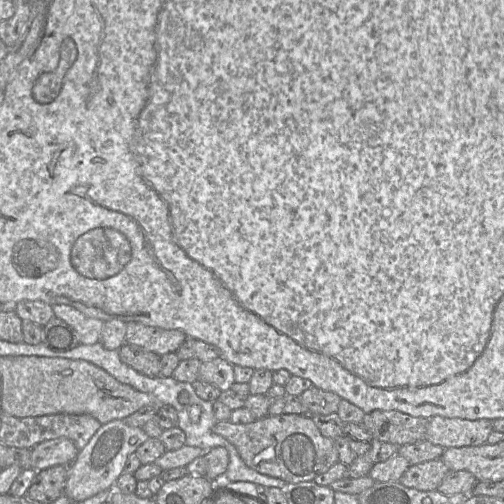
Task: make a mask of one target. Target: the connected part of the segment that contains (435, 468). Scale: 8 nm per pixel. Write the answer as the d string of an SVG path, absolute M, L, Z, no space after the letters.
M440 459L411 465L402 475L399 482L408 488L419 491L437 490L449 468Z

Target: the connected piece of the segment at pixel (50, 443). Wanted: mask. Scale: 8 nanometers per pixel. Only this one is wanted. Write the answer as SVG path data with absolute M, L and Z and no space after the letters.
M67 438L43 441L31 448L31 468L38 472L52 466L63 465L75 460L78 452L74 443Z

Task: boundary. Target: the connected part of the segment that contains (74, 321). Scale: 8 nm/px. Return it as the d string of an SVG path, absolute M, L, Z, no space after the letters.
M53 305L52 310L57 318L63 320L76 331L81 344L93 345L101 341L103 320L88 317L68 305Z

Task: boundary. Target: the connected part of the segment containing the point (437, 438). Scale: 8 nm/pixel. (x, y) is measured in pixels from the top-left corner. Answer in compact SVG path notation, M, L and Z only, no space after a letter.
M434 416L430 418L426 440L444 449L480 446L494 430L493 420L467 420Z

